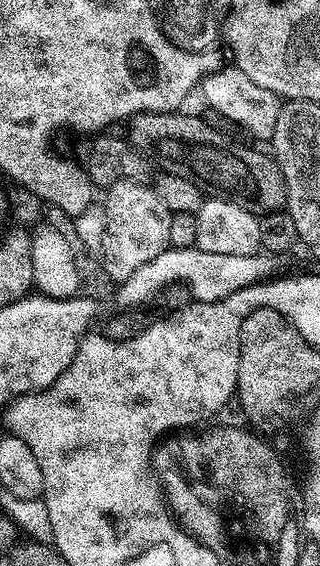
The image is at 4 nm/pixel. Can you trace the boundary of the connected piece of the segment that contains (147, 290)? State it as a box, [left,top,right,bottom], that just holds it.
[120,245,275,308]

